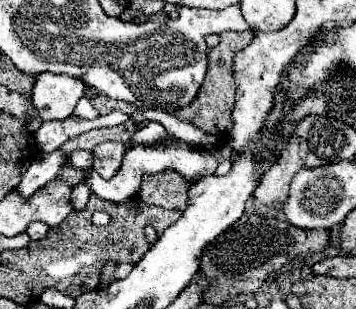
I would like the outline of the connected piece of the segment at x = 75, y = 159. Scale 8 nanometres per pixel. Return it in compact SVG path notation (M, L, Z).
M78 150L78 152L74 152L70 156L70 164L74 168L80 168L80 170L90 170L92 168L92 160L94 160L92 152L86 152L86 150Z

